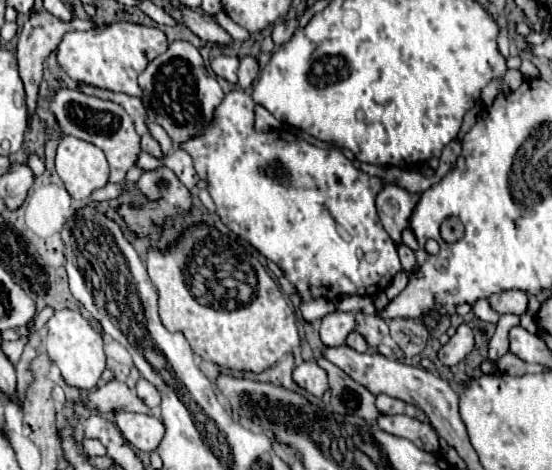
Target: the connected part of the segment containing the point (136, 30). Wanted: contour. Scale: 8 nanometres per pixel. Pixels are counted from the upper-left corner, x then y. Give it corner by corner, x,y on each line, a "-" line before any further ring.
119,21
119,23
111,23
111,25
93,27
85,33
79,33
79,31
67,33
57,47
57,59
59,59
59,65
67,71
67,75
75,81
95,85
101,89
109,89
109,91
127,93
127,95
141,99
143,107
145,107
147,129
149,129
151,137
161,145
163,155
167,155
173,147
173,141
165,133
165,129
161,125
157,125
155,115
149,109
149,101
143,99
145,95
143,95
141,87
137,85
137,75
147,67
149,61
153,61
157,55
165,53
167,47
169,47
167,37
159,27
145,27
145,25
137,25
137,23

